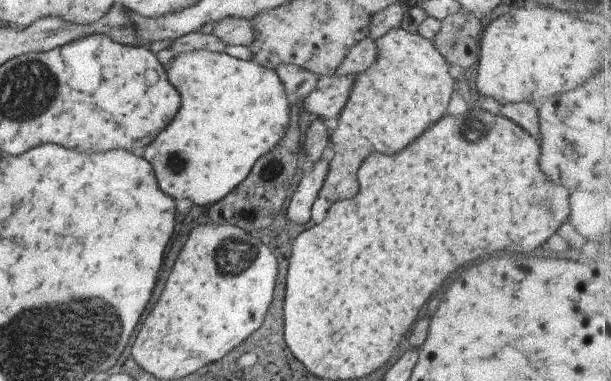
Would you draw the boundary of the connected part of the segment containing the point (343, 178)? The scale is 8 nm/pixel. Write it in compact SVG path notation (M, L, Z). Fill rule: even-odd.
M390 29L373 43L376 51L374 62L366 70L353 76L347 102L337 116L335 129L328 136L333 154L317 194L328 202L352 198L356 194L356 168L366 158L366 154L374 150L382 154L392 154L404 148L444 114L450 95L456 91L453 87L454 80L448 75L447 60L434 48L431 41L417 32Z

